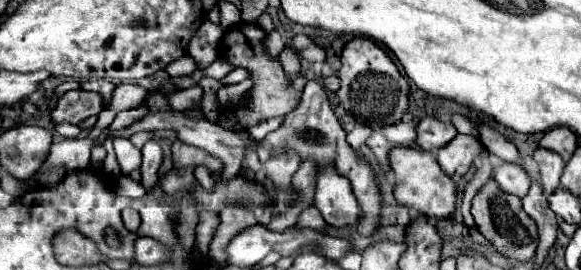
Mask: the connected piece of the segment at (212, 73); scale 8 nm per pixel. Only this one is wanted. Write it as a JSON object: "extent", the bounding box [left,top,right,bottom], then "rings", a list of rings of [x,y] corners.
{"extent":[191,57,235,81],"rings":[[[218,57],[211,65],[209,65],[203,71],[197,69],[191,77],[195,79],[195,81],[199,81],[201,77],[210,77],[213,79],[221,80],[225,77],[229,72],[231,72],[235,67],[228,63],[225,59]]]}

